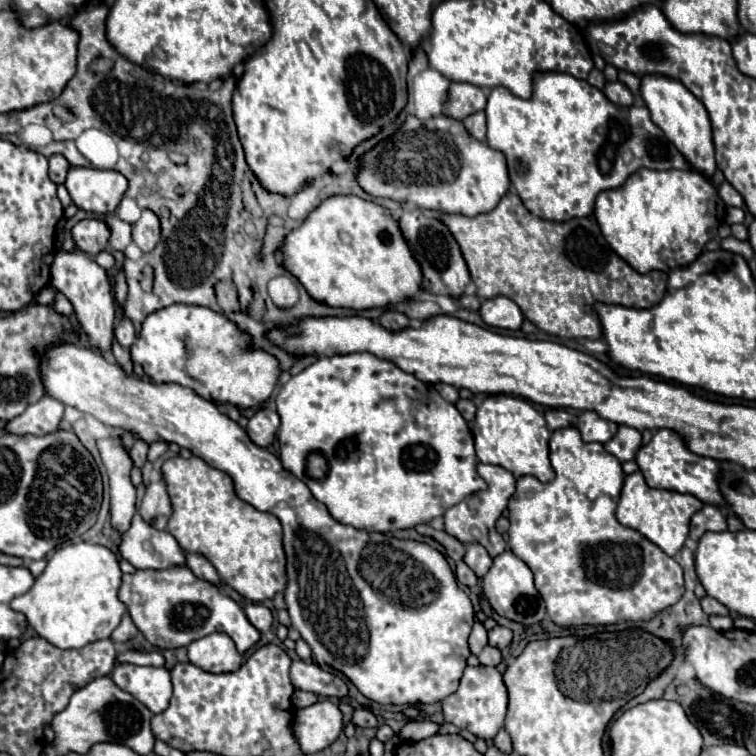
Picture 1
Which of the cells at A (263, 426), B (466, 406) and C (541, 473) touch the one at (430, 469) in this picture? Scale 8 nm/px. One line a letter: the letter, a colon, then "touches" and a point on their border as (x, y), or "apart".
A: touches (279, 420)
B: touches (461, 414)
C: touches (473, 446)

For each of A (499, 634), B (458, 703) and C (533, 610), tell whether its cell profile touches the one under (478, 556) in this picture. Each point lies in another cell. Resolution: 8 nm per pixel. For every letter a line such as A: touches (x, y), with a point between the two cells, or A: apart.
A: apart
B: apart
C: touches (488, 569)

